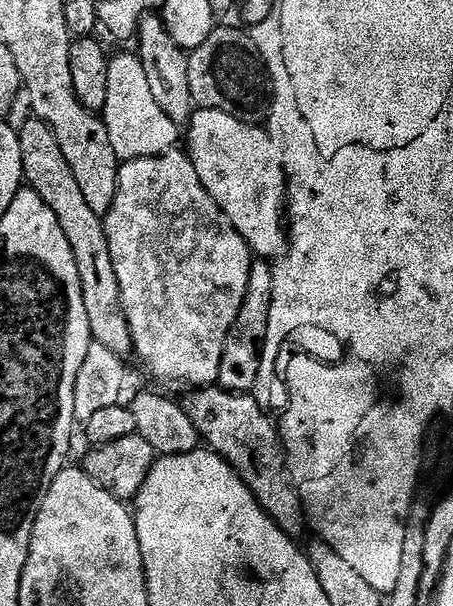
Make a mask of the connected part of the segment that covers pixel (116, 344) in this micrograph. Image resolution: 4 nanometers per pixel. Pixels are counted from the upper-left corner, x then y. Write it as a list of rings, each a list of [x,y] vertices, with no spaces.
[[[35,116],[29,119],[18,130],[24,182],[38,192],[42,200],[46,200],[50,212],[58,216],[58,224],[62,224],[66,240],[70,240],[70,248],[78,264],[78,276],[82,280],[82,304],[86,304],[86,320],[90,320],[92,341],[110,348],[110,352],[115,354],[131,355],[132,338],[120,303],[118,276],[114,272],[114,262],[110,260],[110,244],[106,240],[103,217],[93,212],[90,204],[86,204],[82,188],[78,188],[78,180],[74,180],[74,172],[70,172],[70,164],[66,164],[66,156],[62,156],[62,148],[58,148],[58,140],[54,140],[48,126]]]

